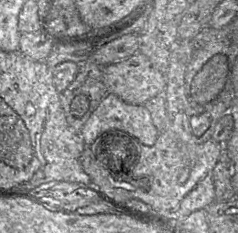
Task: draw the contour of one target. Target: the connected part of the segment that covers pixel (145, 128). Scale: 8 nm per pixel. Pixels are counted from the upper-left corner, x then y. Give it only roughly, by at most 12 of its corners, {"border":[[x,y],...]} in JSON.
{"border":[[113,93],[80,134],[90,146],[108,130],[148,147],[160,134],[144,105]]}

